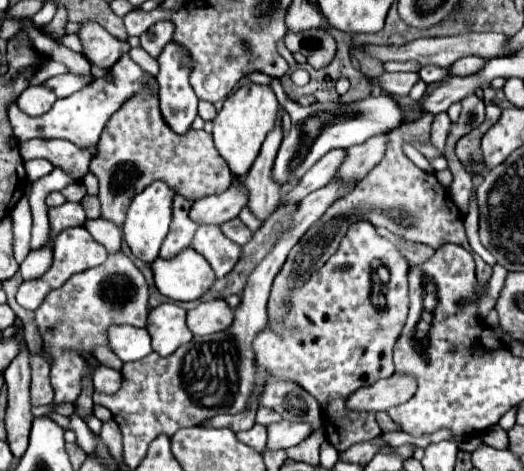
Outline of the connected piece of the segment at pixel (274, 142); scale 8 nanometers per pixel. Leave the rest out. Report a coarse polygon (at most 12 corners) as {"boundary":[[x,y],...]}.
{"boundary":[[281,120],[267,134],[257,160],[245,176],[247,206],[265,222],[281,200],[271,178],[283,138]]}

